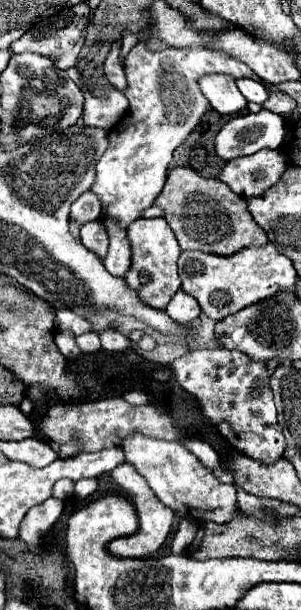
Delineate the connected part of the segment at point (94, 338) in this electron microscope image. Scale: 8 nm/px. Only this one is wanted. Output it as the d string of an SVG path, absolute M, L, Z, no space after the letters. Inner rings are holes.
M88 331L84 335L78 335L78 337L74 337L74 341L76 341L76 345L80 347L82 353L98 353L102 349L100 337L98 337L96 331Z

